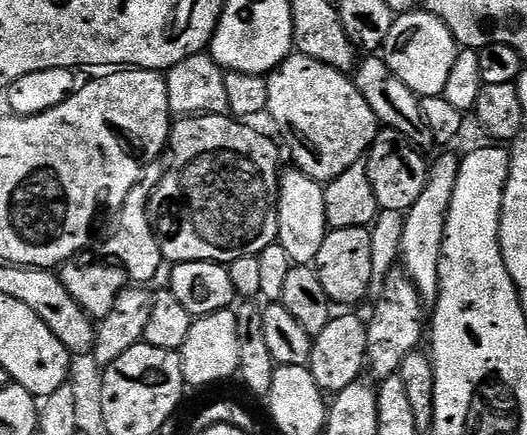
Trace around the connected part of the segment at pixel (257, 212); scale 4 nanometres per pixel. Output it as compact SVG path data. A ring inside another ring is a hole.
M202 113L199 116L180 116L172 124L171 136L169 138L169 157L175 161L191 161L188 165L183 165L180 169L168 168L159 184L155 186L151 193L151 201L147 204L147 214L151 220L151 229L155 233L155 238L159 244L159 249L163 252L163 260L167 263L183 261L215 261L229 263L233 259L241 259L245 255L258 257L265 247L276 244L279 235L279 224L277 223L277 207L279 206L279 179L281 168L279 169L279 149L280 146L270 141L263 133L257 130L243 119L236 119L234 116L223 116L221 114Z

